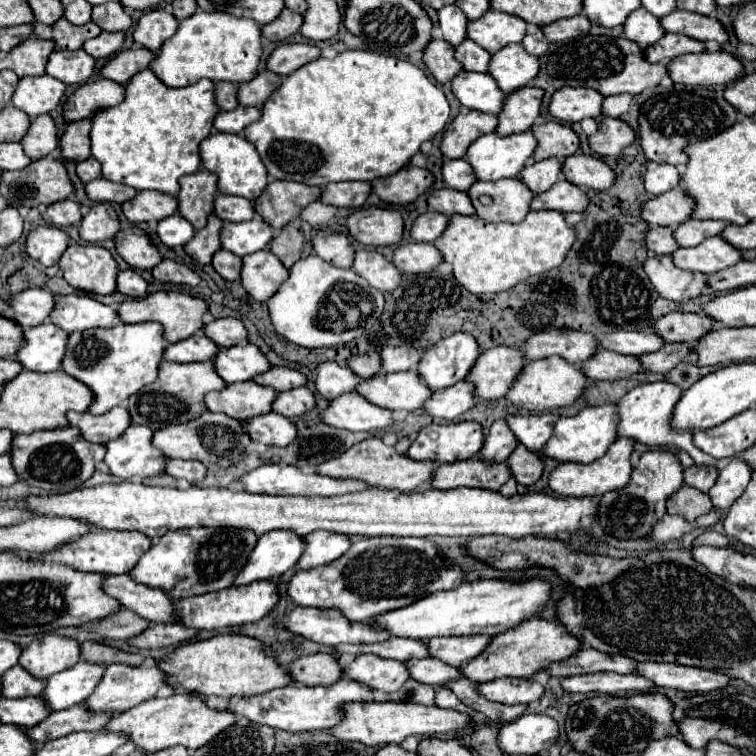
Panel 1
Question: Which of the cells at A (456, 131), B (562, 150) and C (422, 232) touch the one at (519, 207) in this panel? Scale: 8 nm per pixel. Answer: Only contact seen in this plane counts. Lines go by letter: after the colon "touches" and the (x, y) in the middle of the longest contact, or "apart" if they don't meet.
A: apart
B: apart
C: apart

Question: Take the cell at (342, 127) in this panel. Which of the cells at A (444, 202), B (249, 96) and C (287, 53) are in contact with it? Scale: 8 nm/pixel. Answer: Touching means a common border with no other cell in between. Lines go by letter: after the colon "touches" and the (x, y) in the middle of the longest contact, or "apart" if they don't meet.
A: apart
B: touches (271, 93)
C: touches (301, 65)

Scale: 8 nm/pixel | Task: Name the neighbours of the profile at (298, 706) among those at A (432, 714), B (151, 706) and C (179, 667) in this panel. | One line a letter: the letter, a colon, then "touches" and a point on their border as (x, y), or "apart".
A: touches (343, 710)
B: touches (232, 711)
C: touches (261, 693)

